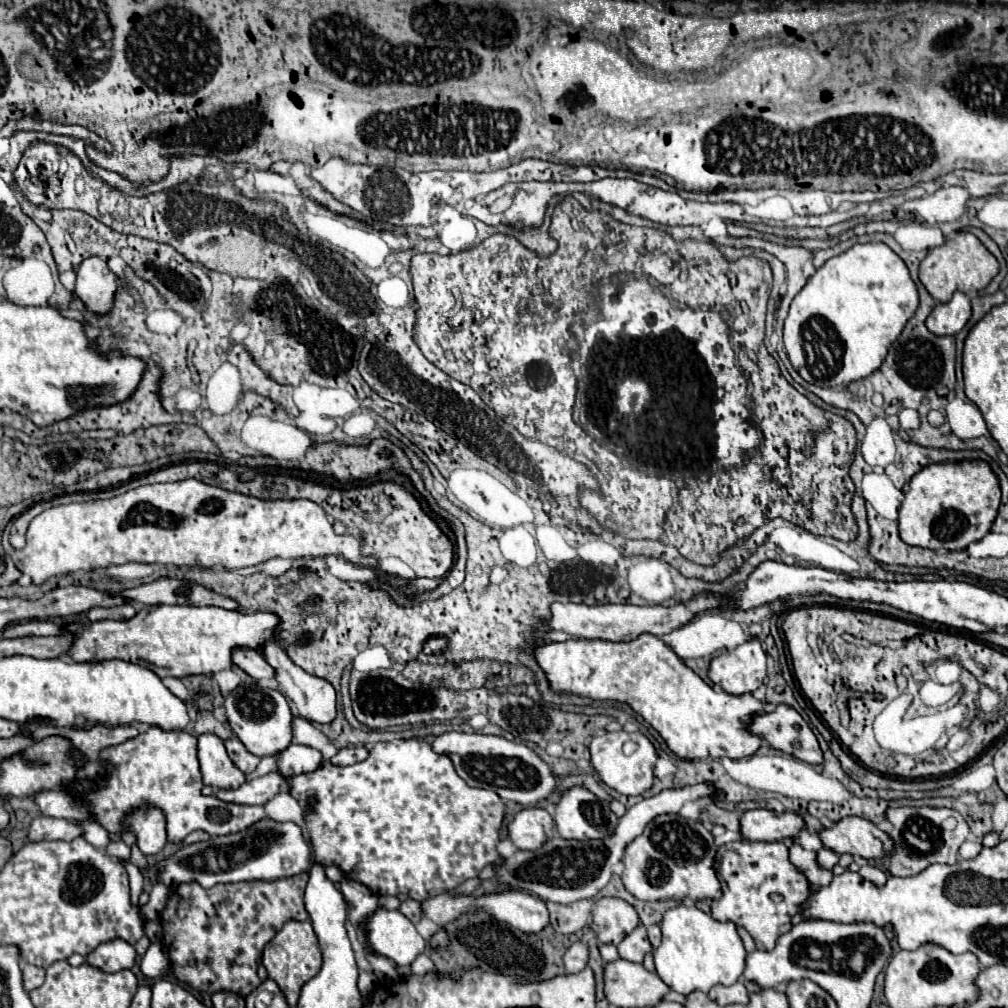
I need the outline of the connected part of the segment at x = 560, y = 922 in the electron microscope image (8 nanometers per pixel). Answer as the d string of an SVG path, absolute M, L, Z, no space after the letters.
M577 900L573 904L549 904L549 916L551 916L551 926L559 934L575 934L579 932L589 916L591 916L593 902L591 900Z

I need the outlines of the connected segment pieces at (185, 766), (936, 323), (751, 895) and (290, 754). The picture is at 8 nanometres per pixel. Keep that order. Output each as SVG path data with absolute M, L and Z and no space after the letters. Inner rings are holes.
M149 726L147 732L125 740L117 746L103 748L99 752L99 762L113 766L111 772L95 782L93 790L87 794L73 794L75 800L85 804L101 826L109 832L111 842L121 840L123 830L127 830L125 820L131 810L137 808L157 808L165 816L167 840L171 844L181 844L193 830L205 830L211 836L225 836L249 828L251 824L265 818L263 806L241 806L219 800L217 796L203 796L199 786L199 762L197 762L197 738L183 730L163 730L159 726Z
M955 292L945 304L937 304L925 320L925 326L937 336L957 334L971 318L971 302L963 292Z
M729 842L717 850L715 870L723 888L723 896L711 902L711 916L719 922L733 922L743 926L755 940L757 950L775 948L777 938L791 930L791 918L799 912L809 896L807 878L789 862L785 842ZM779 892L783 900L775 904L769 894Z
M291 744L287 750L279 754L279 772L283 772L285 776L315 772L317 768L321 768L321 764L323 764L321 752L307 746Z

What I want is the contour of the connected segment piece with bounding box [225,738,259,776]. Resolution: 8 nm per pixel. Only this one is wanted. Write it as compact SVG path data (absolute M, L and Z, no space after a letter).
M239 738L227 740L227 742L225 742L225 748L227 748L227 752L229 752L233 764L235 764L245 776L249 776L249 774L257 768L259 756L253 756L253 754L243 746L243 742L241 742Z

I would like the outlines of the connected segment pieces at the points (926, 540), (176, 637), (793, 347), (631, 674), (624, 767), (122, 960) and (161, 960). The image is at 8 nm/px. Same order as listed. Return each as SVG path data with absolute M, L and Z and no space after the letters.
M961 460L961 462L937 462L923 466L907 484L905 500L899 506L899 536L903 542L911 546L931 548L931 550L965 550L971 542L981 540L989 530L997 516L997 508L1001 504L1001 488L999 478L991 470L991 466L983 460Z
M155 604L145 606L131 620L101 620L85 628L79 622L69 624L69 632L79 632L75 648L69 656L75 662L103 662L125 660L151 668L159 678L165 676L191 676L215 674L233 666L231 652L247 648L263 654L269 640L277 640L279 616L273 612L237 612L217 606L181 606L181 604Z
M853 244L843 254L829 258L821 268L817 268L817 272L793 298L783 328L785 352L801 378L821 388L833 388L837 384L849 384L867 378L885 360L887 348L899 336L903 324L907 324L907 320L915 314L917 306L917 286L911 280L905 262L887 244Z
M641 634L629 642L565 640L537 642L531 650L535 662L545 672L549 688L557 694L577 694L591 700L615 700L629 704L667 742L669 750L683 760L699 758L745 758L761 746L759 736L751 736L743 724L755 712L765 712L751 694L733 696L713 690L671 648L653 634Z
M603 732L593 736L591 742L591 764L599 778L619 794L637 796L653 786L653 766L657 760L657 752L653 744L641 732Z
M111 940L107 944L99 944L95 952L87 956L87 964L101 968L103 972L119 972L125 968L133 968L135 964L135 948L125 940Z
M151 944L147 948L147 954L141 960L141 972L149 978L159 978L169 970L169 960L161 944Z

